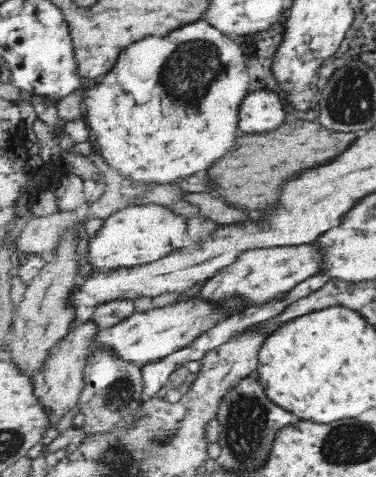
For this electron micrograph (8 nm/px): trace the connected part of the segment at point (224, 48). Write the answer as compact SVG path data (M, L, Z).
M206 20L184 25L182 29L174 29L173 32L164 37L144 37L129 47L130 49L126 49L124 55L118 59L118 65L114 67L114 71L110 71L102 83L96 83L88 89L86 99L84 99L85 114L87 116L86 124L89 130L94 132L102 156L104 156L108 165L116 168L124 177L132 181L144 181L144 184L149 186L152 184L170 185L170 183L180 183L180 181L192 177L198 171L210 169L218 161L218 157L222 157L228 149L232 149L236 145L238 135L242 134L241 129L238 129L240 109L242 101L250 92L250 74L245 62L243 47L233 41L232 36L226 35L221 29L214 27Z

